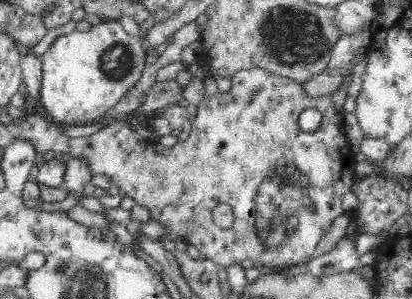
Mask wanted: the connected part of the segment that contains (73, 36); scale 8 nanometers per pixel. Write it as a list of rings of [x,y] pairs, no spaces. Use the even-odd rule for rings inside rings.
[[[118,20],[80,26],[54,40],[41,55],[41,110],[61,125],[83,125],[105,117],[141,79],[147,54],[140,36],[129,35]]]

